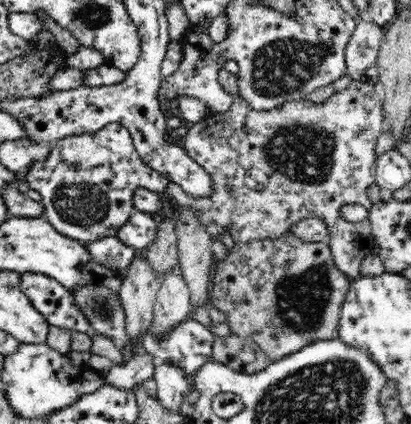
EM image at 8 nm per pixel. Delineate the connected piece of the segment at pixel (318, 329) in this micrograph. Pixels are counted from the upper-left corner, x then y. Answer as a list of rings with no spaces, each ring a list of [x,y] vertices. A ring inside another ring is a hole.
[[[287,231],[285,234],[282,234],[279,238],[275,239],[236,243],[223,261],[215,262],[214,264],[211,277],[212,284],[210,288],[209,305],[224,312],[228,319],[227,325],[231,328],[231,331],[233,331],[235,336],[250,339],[257,343],[272,362],[281,360],[281,358],[289,356],[295,352],[299,352],[300,349],[306,347],[308,344],[316,342],[317,340],[335,339],[337,338],[336,331],[338,330],[340,312],[342,311],[346,294],[350,290],[353,278],[345,275],[345,273],[341,272],[339,267],[335,265],[330,247],[331,245],[325,241],[303,240],[291,233],[291,231]]]

